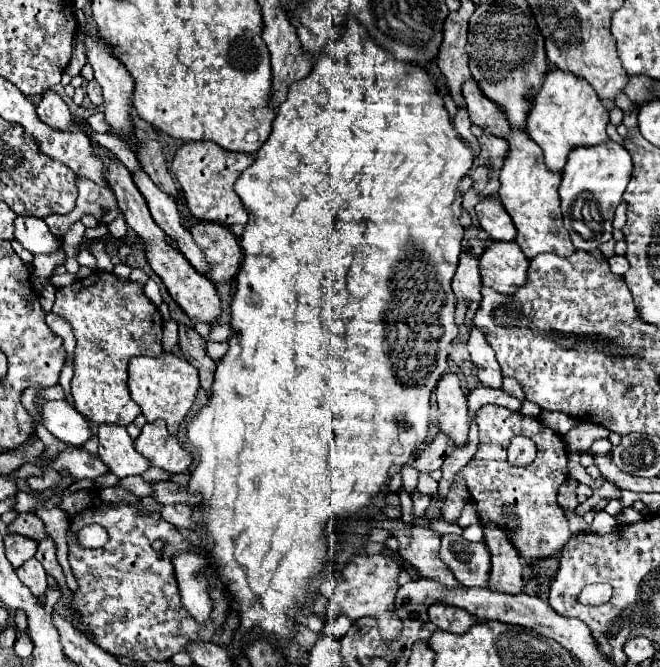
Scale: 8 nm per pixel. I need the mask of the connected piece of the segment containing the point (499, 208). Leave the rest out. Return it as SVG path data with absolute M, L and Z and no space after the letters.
M484 198L476 206L478 222L486 230L486 234L492 240L508 242L516 238L516 228L512 224L512 218L508 218L508 212L504 210L502 202L498 198Z

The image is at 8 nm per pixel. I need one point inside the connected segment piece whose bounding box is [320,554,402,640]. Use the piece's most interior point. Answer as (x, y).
(368, 586)

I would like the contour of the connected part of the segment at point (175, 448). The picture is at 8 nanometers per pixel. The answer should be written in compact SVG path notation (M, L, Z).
M164 420L146 424L140 430L140 436L134 440L134 446L152 466L162 468L168 474L182 474L190 468L190 452L180 446L176 436L170 436Z

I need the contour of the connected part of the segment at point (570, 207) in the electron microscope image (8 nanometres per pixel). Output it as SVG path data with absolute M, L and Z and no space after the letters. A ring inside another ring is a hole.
M604 142L590 148L574 148L568 164L562 170L560 200L564 226L576 250L596 250L600 244L612 240L612 218L622 194L632 178L632 158L628 150L616 142Z

